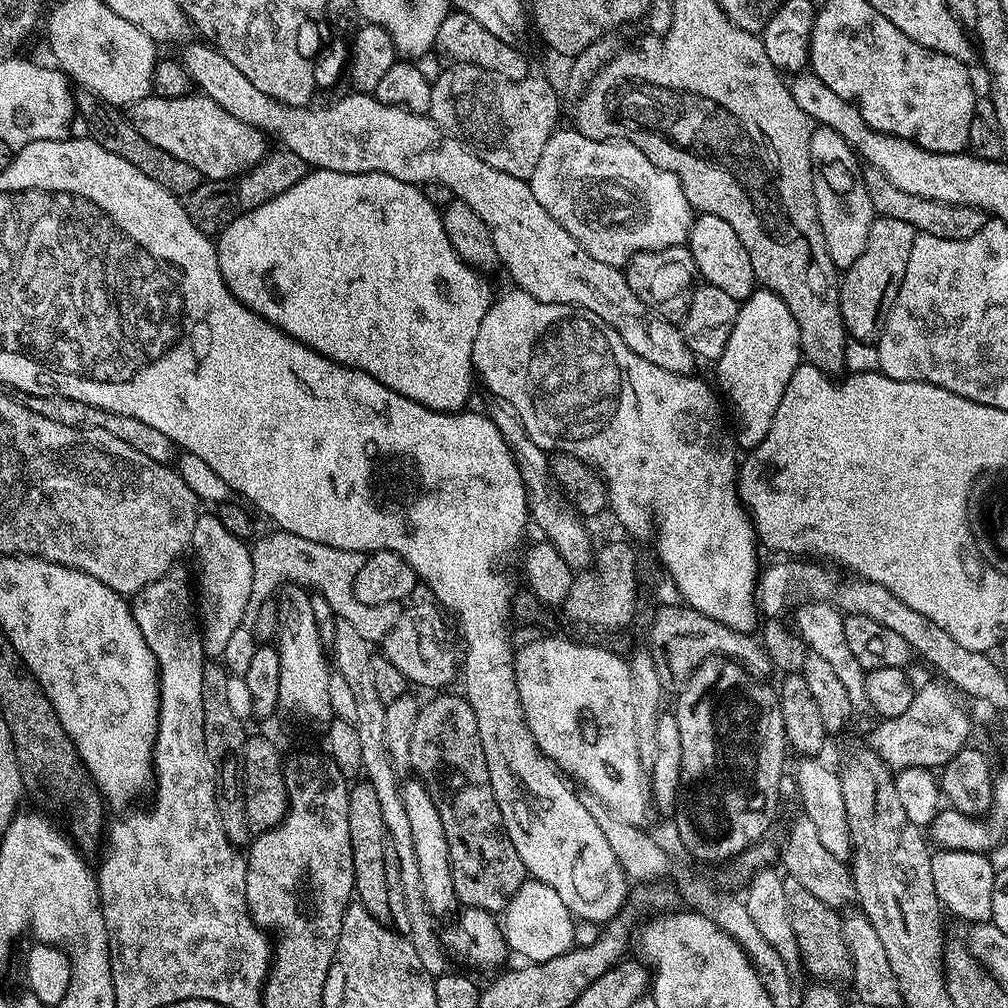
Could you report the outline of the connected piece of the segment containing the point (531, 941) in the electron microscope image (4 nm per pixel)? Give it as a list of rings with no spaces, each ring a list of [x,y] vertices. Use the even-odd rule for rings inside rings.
[[[526,878],[522,886],[518,886],[518,894],[514,894],[504,908],[502,927],[509,949],[533,964],[566,954],[578,940],[578,924],[572,912],[566,910],[566,902],[562,902],[562,898],[558,898],[558,893],[551,886],[546,886],[546,882],[531,878]]]

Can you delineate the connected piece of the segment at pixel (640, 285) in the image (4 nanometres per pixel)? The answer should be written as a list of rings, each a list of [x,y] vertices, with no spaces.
[[[684,244],[634,254],[623,269],[626,282],[652,311],[673,322],[683,321],[698,284],[696,263]]]

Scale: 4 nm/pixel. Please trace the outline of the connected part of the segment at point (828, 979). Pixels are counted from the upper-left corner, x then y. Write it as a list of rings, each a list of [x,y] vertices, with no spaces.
[[[784,876],[786,890],[786,906],[790,916],[790,926],[794,926],[794,938],[798,942],[802,968],[805,968],[816,982],[840,986],[851,981],[852,959],[846,946],[846,938],[842,934],[842,916],[839,911],[826,902],[818,902],[806,886],[801,886],[795,878]]]

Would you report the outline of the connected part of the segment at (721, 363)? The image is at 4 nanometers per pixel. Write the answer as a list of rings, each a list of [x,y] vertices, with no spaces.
[[[757,288],[740,304],[726,350],[722,350],[714,364],[715,383],[718,388],[720,383],[719,391],[722,396],[724,391],[726,404],[728,399],[734,439],[741,449],[755,450],[762,438],[766,438],[770,422],[774,422],[774,414],[778,414],[778,402],[782,402],[782,394],[786,394],[786,382],[790,382],[790,374],[794,374],[800,363],[800,335],[794,314],[772,291]]]

